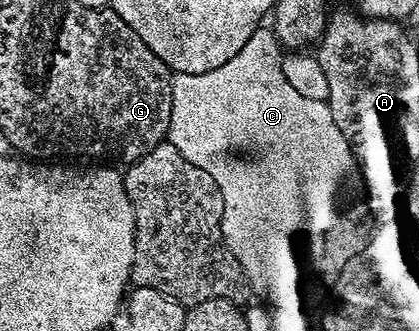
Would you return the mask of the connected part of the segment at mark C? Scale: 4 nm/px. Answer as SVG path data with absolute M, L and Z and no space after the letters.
M260 25L249 37L249 41L245 41L241 53L237 53L237 57L229 57L229 61L225 61L225 65L200 75L176 74L171 85L171 124L167 130L167 139L178 149L181 157L185 157L193 165L205 169L205 173L209 173L209 177L213 177L223 198L223 240L227 242L230 251L235 254L236 261L243 267L250 290L254 294L256 291L257 294L264 295L268 299L266 302L276 312L299 311L306 299L314 297L315 290L322 283L334 284L341 269L345 269L345 265L349 261L353 261L353 257L357 257L357 253L366 245L369 238L369 226L367 227L362 213L357 208L347 207L344 209L343 215L339 212L339 186L346 181L347 175L356 174L357 171L355 155L351 151L351 142L343 136L341 129L337 129L337 121L333 121L333 113L327 102L301 97L301 94L293 89L292 85L289 85L289 81L282 75L280 60L279 38L276 37L270 26Z

